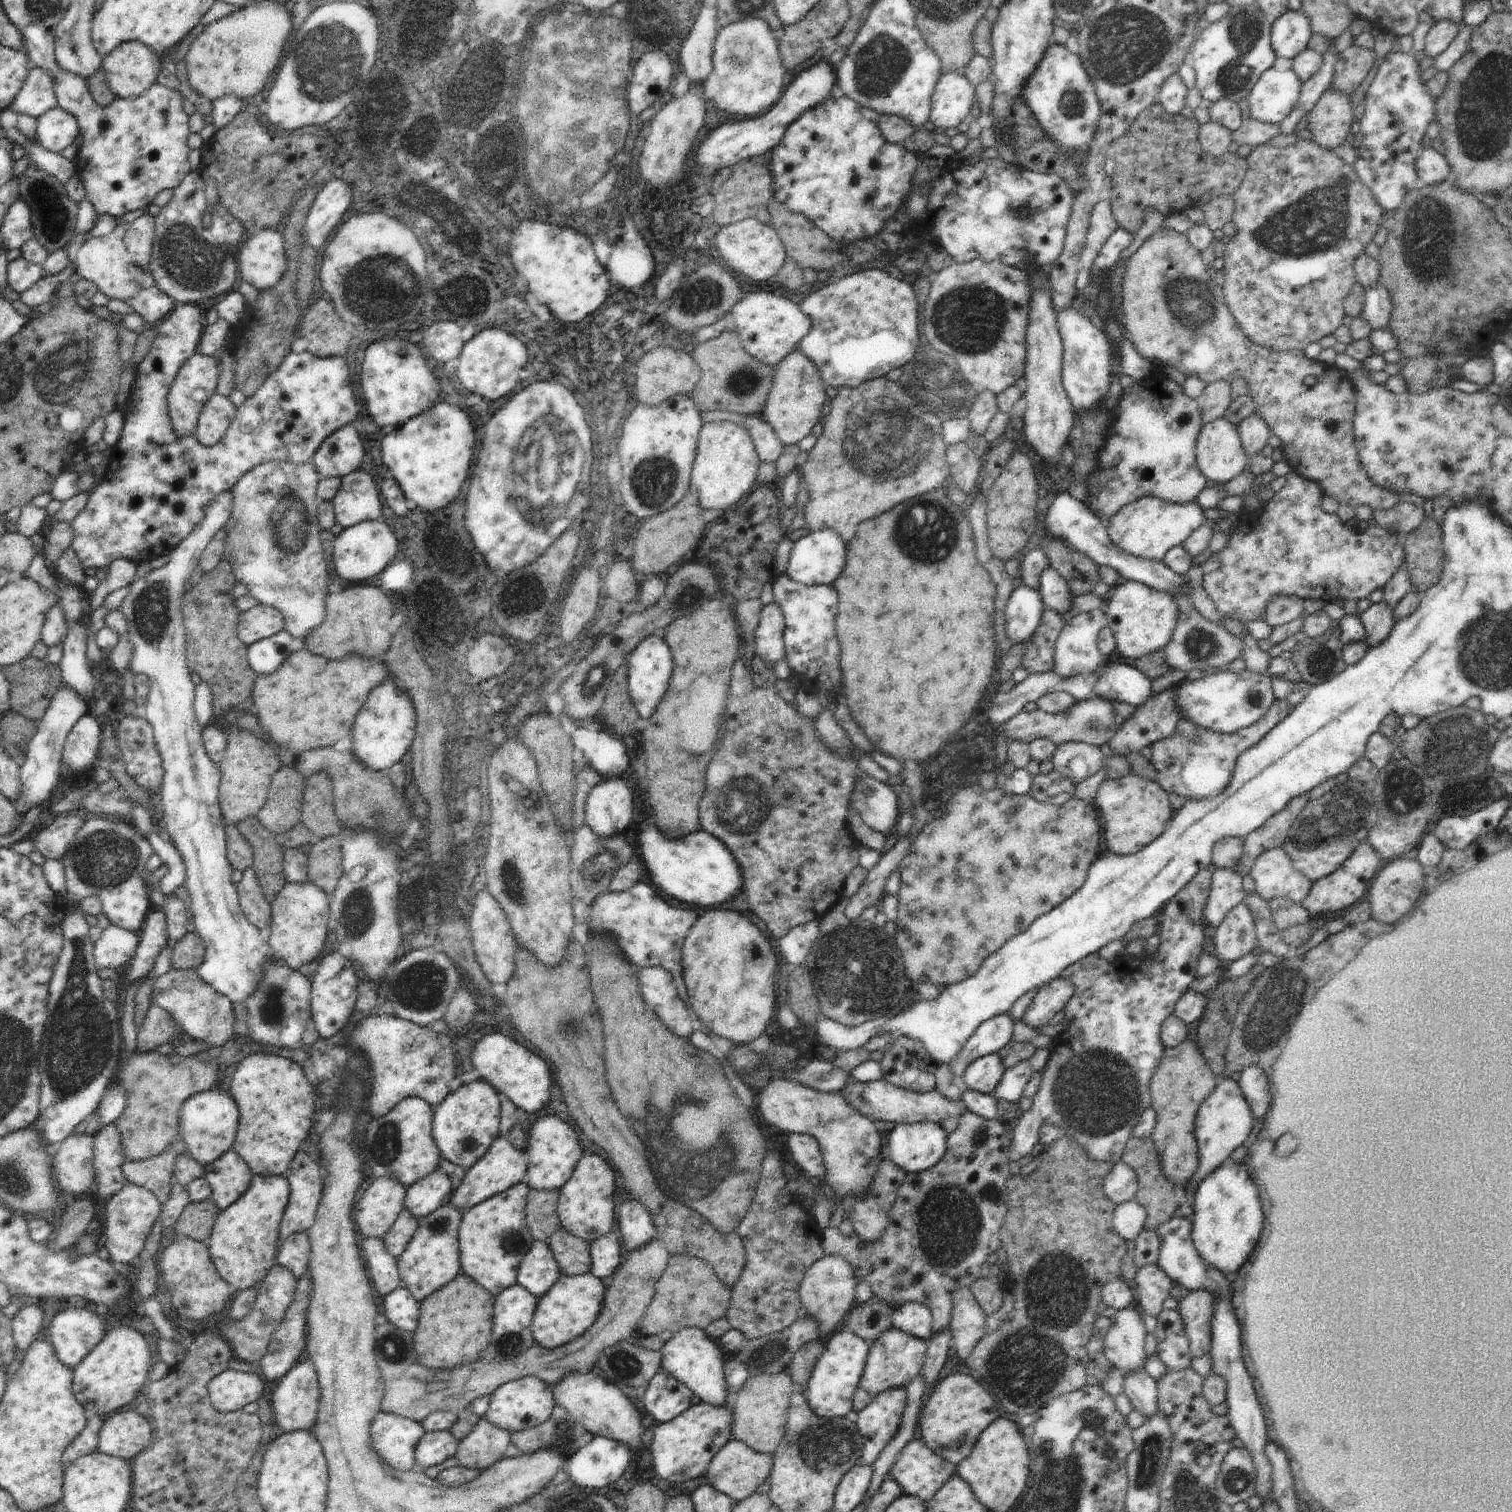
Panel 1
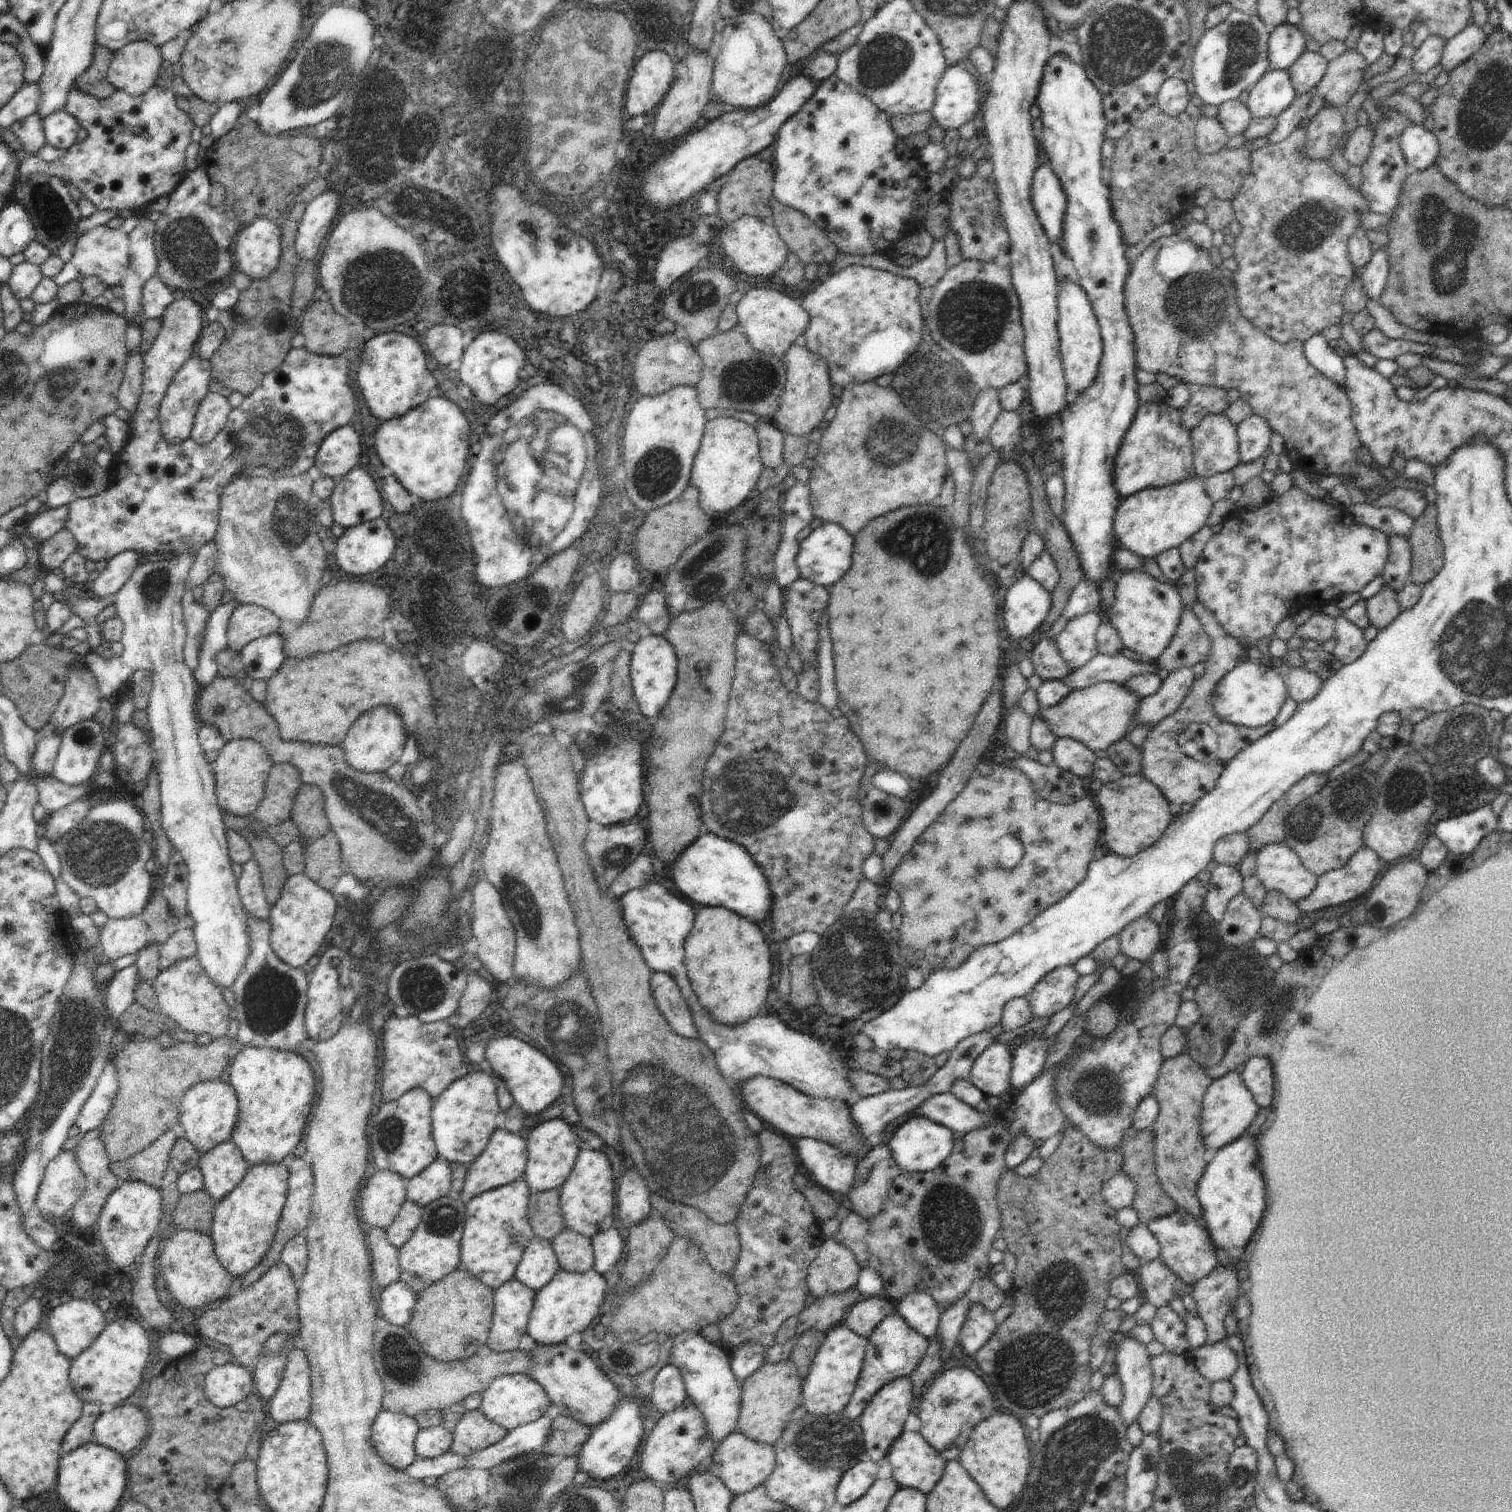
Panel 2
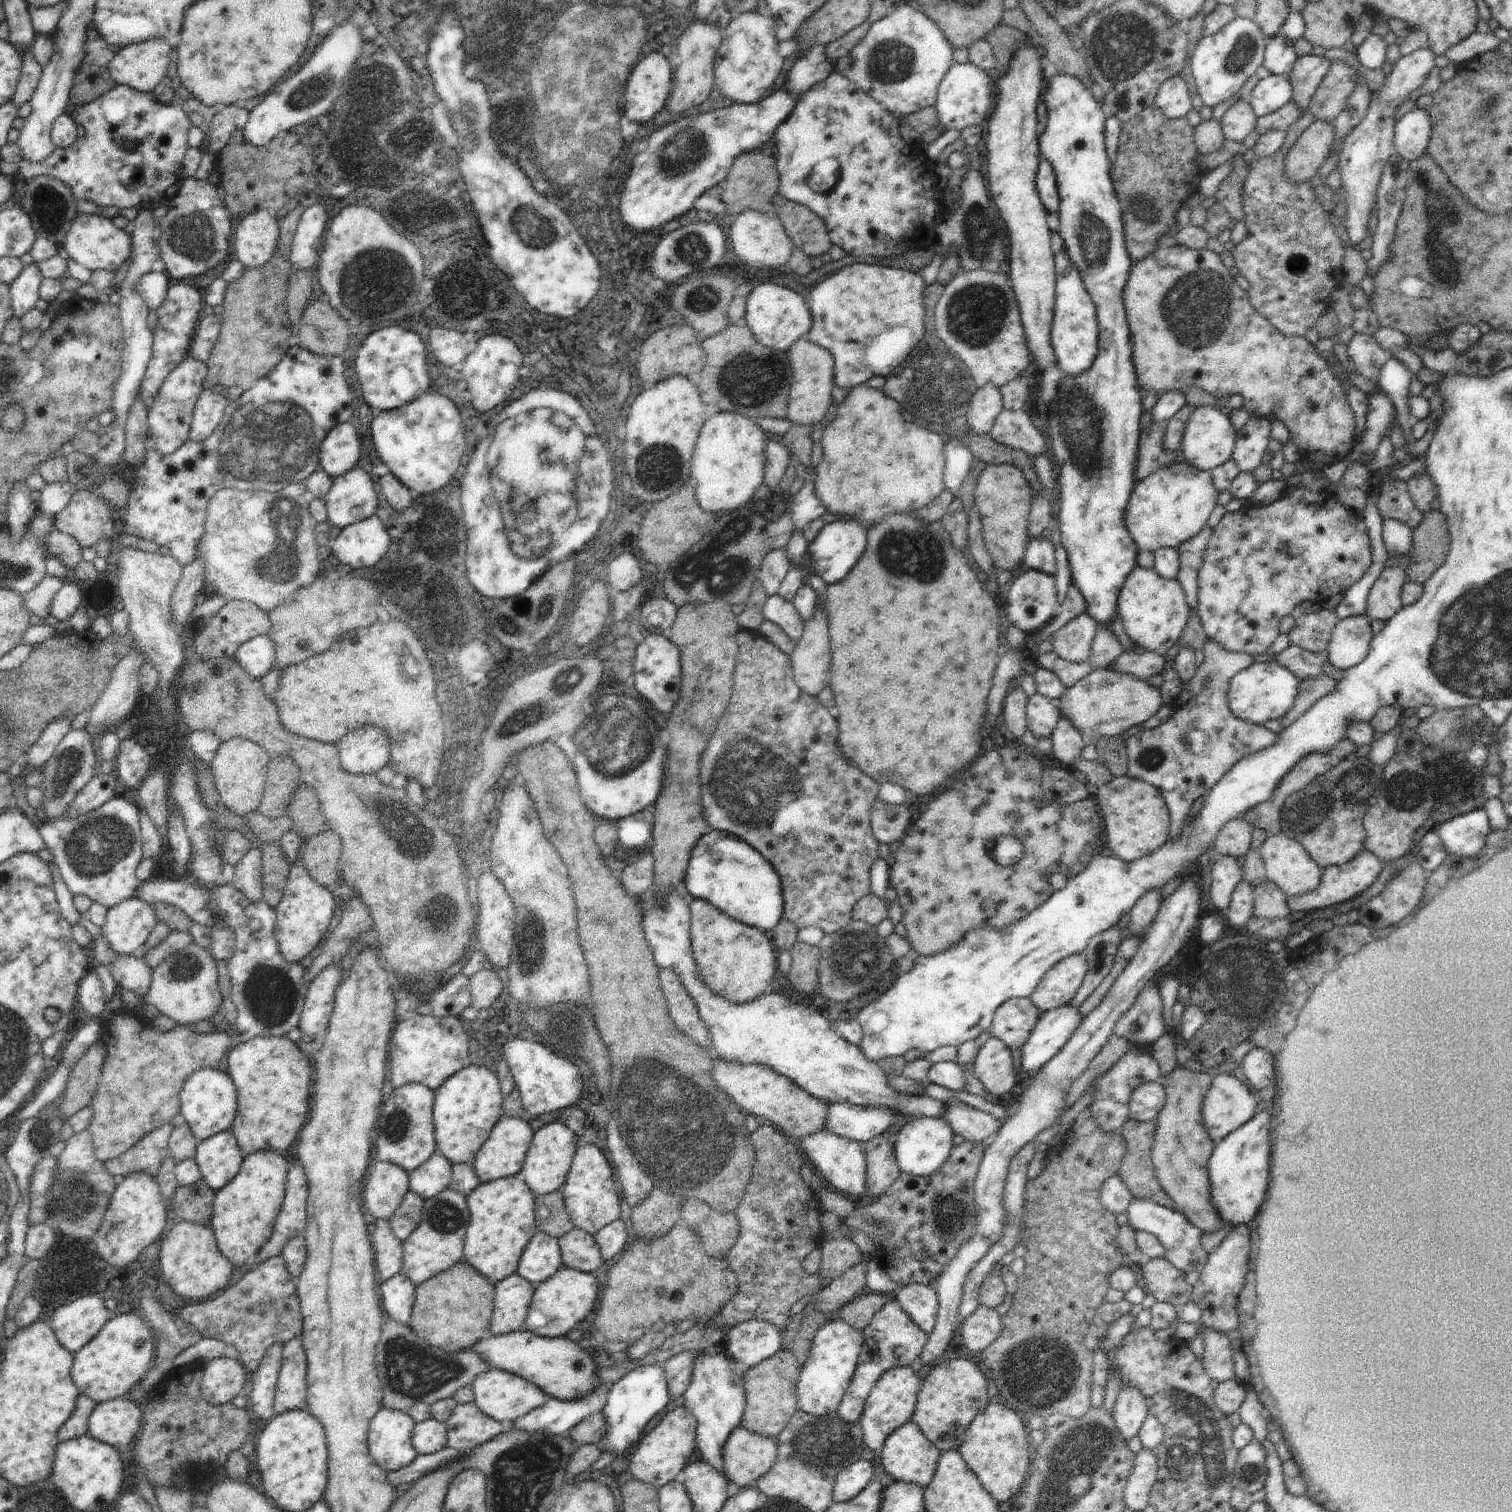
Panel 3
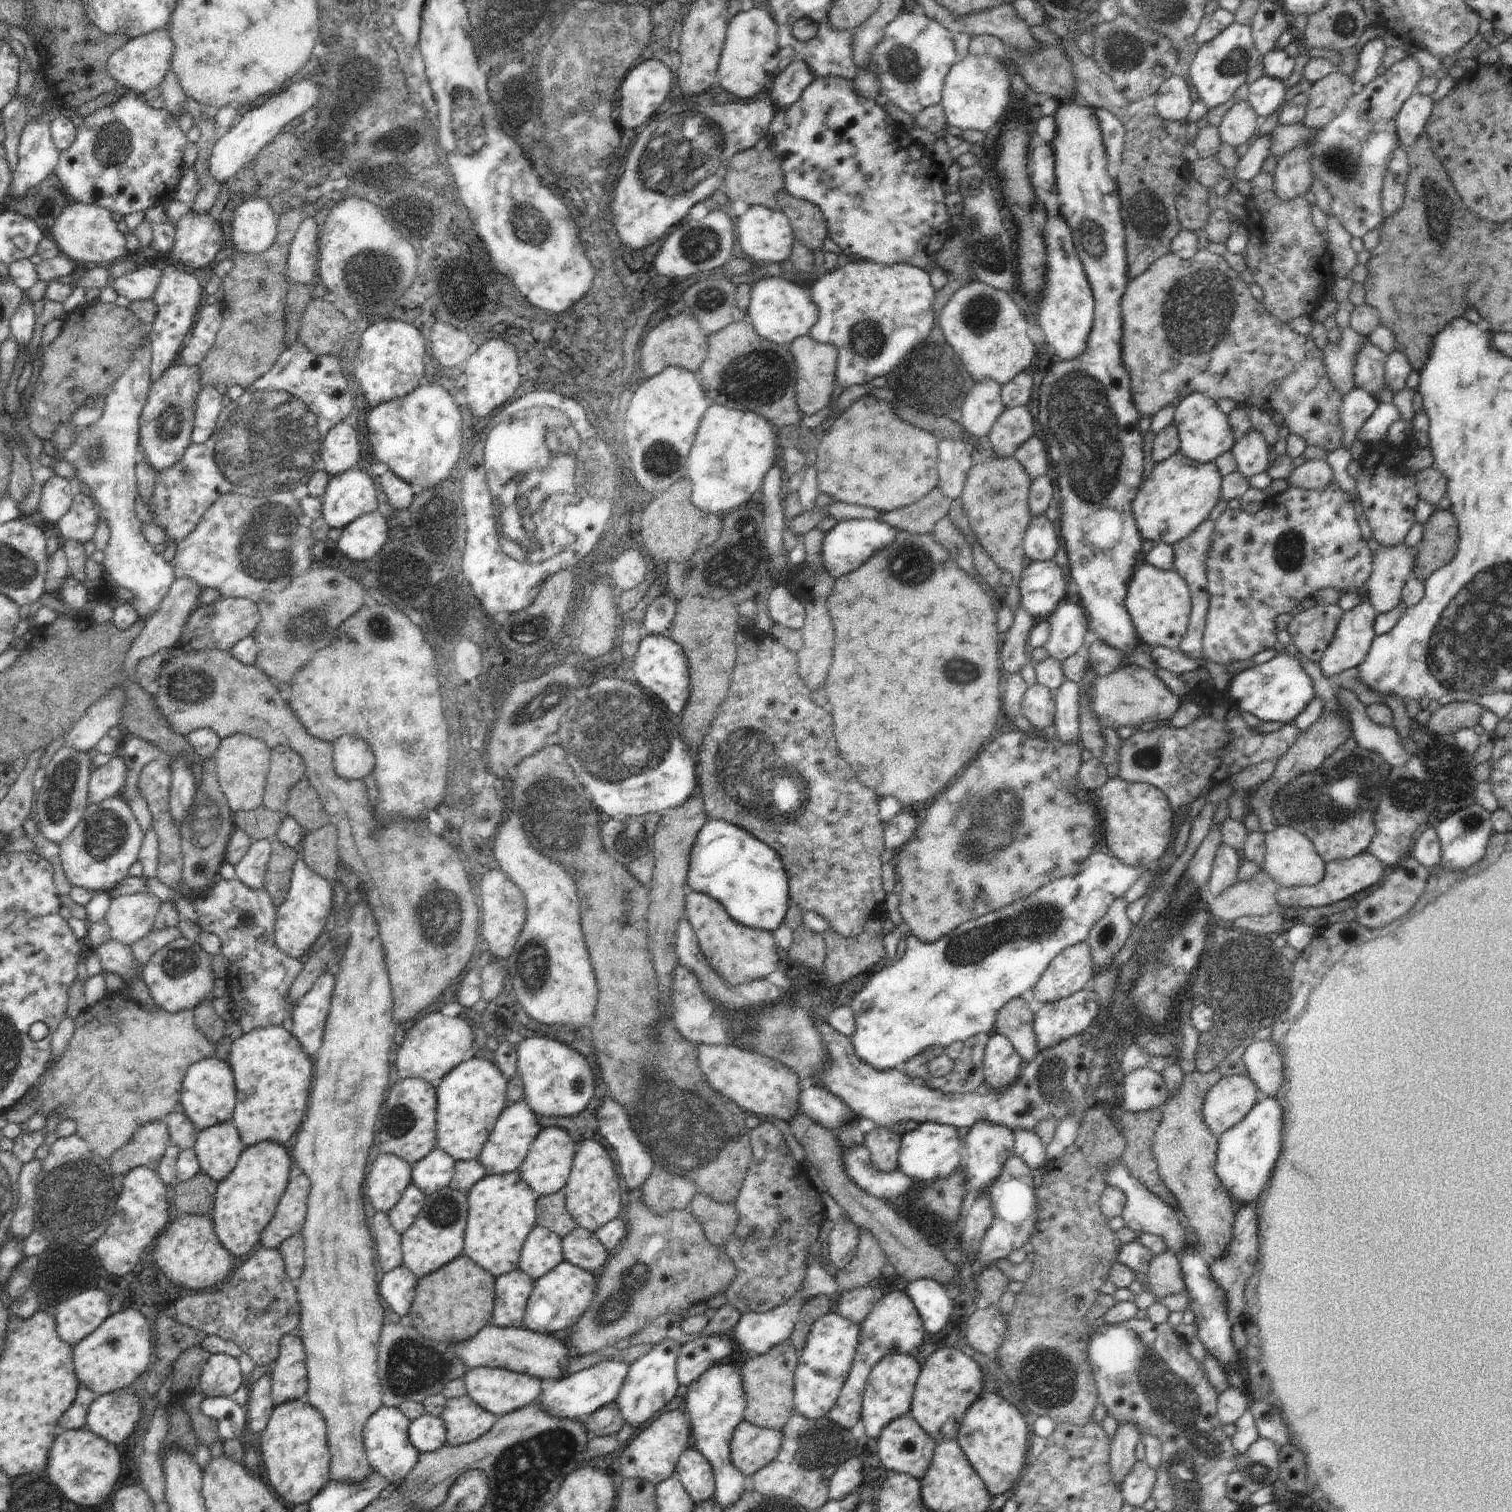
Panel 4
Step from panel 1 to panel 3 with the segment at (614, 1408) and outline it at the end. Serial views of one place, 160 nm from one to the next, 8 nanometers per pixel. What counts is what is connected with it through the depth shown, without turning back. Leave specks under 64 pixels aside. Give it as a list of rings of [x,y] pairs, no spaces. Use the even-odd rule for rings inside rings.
[[[520,1330],[497,1337],[486,1336],[472,1346],[472,1350],[485,1358],[492,1368],[525,1378],[548,1398],[579,1401],[603,1383],[597,1375],[598,1367],[592,1353],[566,1337],[539,1337],[530,1331]]]

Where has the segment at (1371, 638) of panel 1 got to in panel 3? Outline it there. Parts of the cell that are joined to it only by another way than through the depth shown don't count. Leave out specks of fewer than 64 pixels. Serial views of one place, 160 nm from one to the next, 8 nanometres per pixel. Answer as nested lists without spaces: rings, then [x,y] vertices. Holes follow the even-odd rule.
[[[1398,566],[1387,567],[1372,585],[1367,598],[1367,616],[1371,621],[1388,622],[1402,610],[1401,590],[1406,583],[1406,571]]]

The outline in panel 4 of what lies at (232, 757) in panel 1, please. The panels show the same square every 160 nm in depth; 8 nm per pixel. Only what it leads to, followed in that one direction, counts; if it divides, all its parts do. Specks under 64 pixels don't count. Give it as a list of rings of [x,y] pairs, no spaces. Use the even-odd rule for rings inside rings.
[[[236,733],[221,739],[214,756],[218,786],[226,796],[232,814],[253,811],[262,805],[271,757],[267,744],[256,737]]]

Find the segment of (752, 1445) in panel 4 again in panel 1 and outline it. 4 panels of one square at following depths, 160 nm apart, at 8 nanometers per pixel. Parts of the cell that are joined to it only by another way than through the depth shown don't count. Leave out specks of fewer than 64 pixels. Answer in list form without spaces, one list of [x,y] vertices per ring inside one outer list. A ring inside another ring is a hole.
[[[729,1440],[708,1463],[705,1470],[708,1482],[717,1491],[731,1496],[736,1502],[748,1498],[766,1479],[773,1467],[772,1454],[759,1453],[742,1441]]]

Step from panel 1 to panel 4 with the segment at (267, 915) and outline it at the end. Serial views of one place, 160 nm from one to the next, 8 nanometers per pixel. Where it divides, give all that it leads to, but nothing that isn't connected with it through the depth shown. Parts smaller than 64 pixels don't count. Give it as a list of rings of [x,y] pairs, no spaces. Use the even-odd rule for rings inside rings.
[[[274,839],[252,842],[244,858],[235,866],[235,878],[251,889],[262,889],[264,886],[272,841]]]

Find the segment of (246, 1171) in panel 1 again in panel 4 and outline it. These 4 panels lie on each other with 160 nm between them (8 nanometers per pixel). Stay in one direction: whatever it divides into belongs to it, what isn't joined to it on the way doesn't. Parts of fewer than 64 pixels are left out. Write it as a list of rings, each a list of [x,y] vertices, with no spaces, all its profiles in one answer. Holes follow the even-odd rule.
[[[232,1122],[199,1132],[194,1148],[201,1171],[217,1183],[232,1172],[240,1153],[245,1149]]]

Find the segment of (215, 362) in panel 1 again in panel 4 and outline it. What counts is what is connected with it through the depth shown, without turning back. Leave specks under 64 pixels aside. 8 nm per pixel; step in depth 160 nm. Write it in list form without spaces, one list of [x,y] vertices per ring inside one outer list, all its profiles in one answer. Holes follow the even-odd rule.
[[[175,361],[151,384],[139,418],[139,444],[157,472],[174,466],[191,443],[195,402],[201,389],[200,377],[199,365],[186,366]]]

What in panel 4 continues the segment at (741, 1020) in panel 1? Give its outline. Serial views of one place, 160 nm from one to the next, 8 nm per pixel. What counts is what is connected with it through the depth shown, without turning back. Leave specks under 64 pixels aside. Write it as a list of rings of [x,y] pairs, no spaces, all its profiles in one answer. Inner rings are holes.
[[[688,891],[684,914],[696,933],[702,954],[719,977],[726,981],[726,986],[749,985],[782,968],[771,931],[737,923],[717,900],[706,893]]]

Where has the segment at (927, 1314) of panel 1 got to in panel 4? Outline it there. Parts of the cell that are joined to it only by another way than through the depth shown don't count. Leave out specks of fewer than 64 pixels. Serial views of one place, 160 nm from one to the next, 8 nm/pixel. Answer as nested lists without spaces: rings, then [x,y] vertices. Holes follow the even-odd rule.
[[[918,1279],[906,1285],[905,1293],[919,1312],[927,1337],[944,1336],[953,1300],[946,1295],[943,1285],[934,1279]]]

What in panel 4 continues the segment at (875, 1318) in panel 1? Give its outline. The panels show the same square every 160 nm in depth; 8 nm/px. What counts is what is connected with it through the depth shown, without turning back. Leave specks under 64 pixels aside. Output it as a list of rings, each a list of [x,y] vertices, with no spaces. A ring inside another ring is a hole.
[[[877,1283],[846,1291],[834,1299],[834,1311],[861,1325],[876,1303],[884,1296]]]

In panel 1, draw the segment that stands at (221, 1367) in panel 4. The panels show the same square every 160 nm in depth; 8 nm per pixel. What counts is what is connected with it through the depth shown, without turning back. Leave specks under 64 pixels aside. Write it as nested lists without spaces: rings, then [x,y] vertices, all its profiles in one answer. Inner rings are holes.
[[[226,1369],[209,1382],[209,1399],[216,1410],[222,1412],[242,1410],[265,1396],[264,1383],[266,1381],[260,1375]]]

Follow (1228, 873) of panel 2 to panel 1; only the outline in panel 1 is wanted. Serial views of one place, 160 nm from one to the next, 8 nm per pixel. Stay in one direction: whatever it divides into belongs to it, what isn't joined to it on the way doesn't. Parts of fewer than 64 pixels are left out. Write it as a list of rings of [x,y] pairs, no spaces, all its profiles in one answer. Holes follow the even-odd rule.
[[[1216,869],[1211,878],[1209,897],[1203,910],[1203,922],[1218,928],[1226,914],[1246,900],[1242,875],[1232,869]]]

